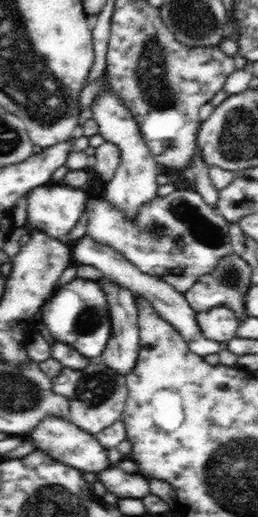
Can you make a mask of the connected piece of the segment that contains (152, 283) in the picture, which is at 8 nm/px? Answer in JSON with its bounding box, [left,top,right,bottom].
[70,235,220,357]

